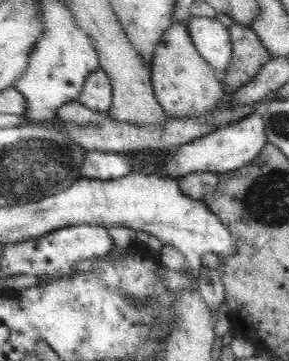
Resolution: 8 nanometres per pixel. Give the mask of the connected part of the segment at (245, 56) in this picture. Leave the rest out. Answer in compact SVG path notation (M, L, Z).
M233 22L228 27L232 41L232 59L222 74L222 83L228 92L247 83L270 59L268 50L252 29Z

